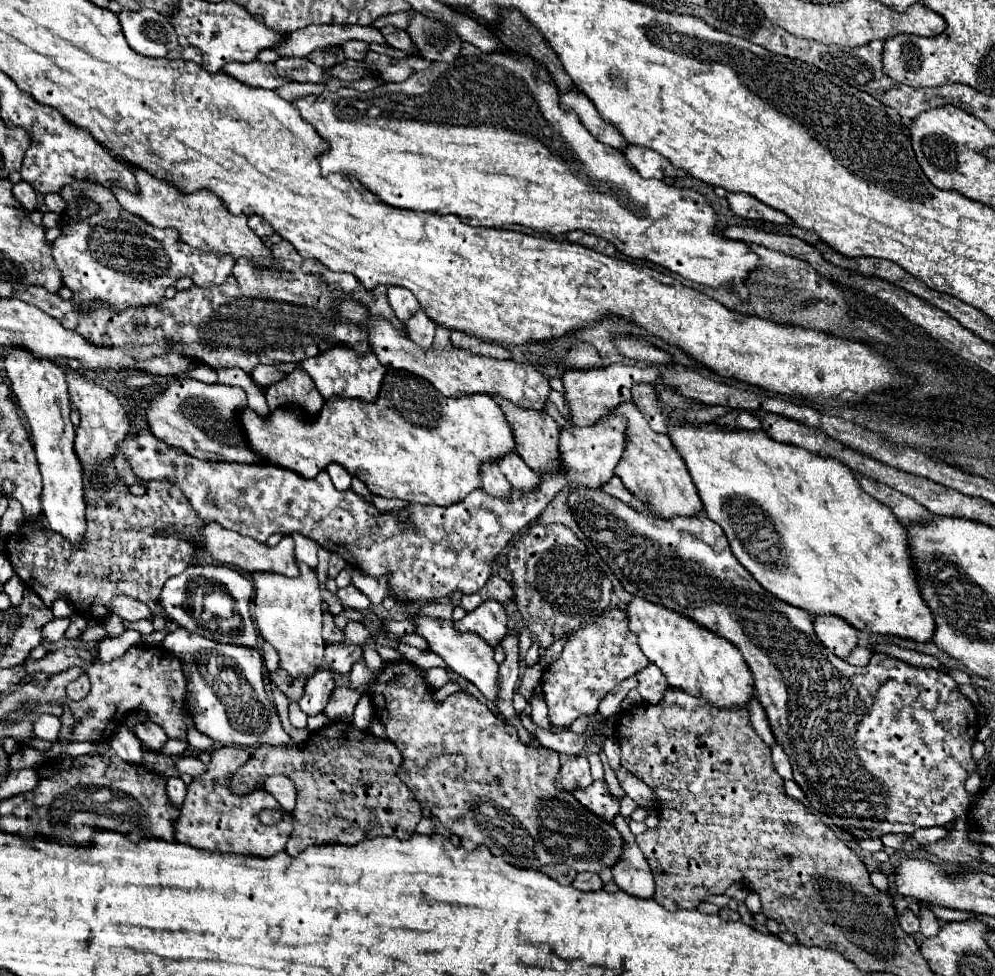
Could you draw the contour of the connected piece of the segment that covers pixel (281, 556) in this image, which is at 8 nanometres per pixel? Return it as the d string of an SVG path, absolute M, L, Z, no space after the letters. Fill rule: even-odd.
M205 523L201 527L201 543L197 541L197 547L201 553L209 553L215 561L231 565L231 567L239 567L247 573L255 573L255 571L273 571L273 573L281 573L287 577L297 577L299 575L299 567L295 561L295 545L291 535L285 535L279 545L269 547L267 543L259 543L251 537L243 537L235 531L229 531L225 527L221 527L219 523Z

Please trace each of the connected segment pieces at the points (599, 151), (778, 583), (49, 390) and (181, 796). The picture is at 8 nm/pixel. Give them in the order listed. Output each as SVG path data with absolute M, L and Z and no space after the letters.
M483 53L481 57L459 57L453 63L431 63L429 69L413 73L403 83L381 83L379 87L371 91L355 91L351 87L341 87L337 91L325 89L319 95L305 95L293 101L293 105L299 109L301 117L313 125L313 129L319 133L319 137L329 145L327 151L323 151L317 159L323 173L345 173L355 177L363 187L367 187L371 193L375 193L383 203L397 207L397 209L411 209L411 211L425 211L435 215L457 215L463 223L471 227L503 227L507 223L521 223L525 227L533 227L537 231L547 233L569 233L573 229L589 231L593 235L605 237L611 241L621 253L635 257L635 259L649 259L661 267L667 267L669 271L681 275L683 279L709 285L709 287L729 287L735 291L735 295L741 301L749 301L749 285L747 277L753 269L759 265L759 255L745 243L745 241L733 241L727 239L721 229L717 227L717 213L707 203L707 199L693 191L693 189L679 189L673 185L665 185L661 179L643 179L633 165L623 157L621 151L597 141L575 113L565 113L559 107L559 91L555 83L551 81L547 69L539 65L533 59L527 59L523 55L501 55L501 53Z
M671 415L667 417L667 435L671 437L677 453L683 457L691 479L699 491L699 497L703 501L703 509L707 513L709 519L713 519L715 523L721 525L721 529L725 531L731 551L737 557L737 561L751 571L751 575L769 591L773 593L777 599L797 605L805 611L809 611L811 615L817 613L833 613L843 617L845 621L853 623L853 627L867 631L867 633L887 633L887 635L899 635L899 637L907 637L907 639L915 639L915 641L929 641L933 637L933 629L935 629L935 621L933 615L929 611L929 607L925 605L925 601L921 599L921 591L917 587L915 581L915 573L911 569L911 561L909 561L909 553L907 553L907 535L905 535L905 527L899 523L899 519L893 515L893 511L879 503L877 499L873 499L871 495L867 495L859 483L855 481L855 477L851 475L849 467L845 467L841 461L833 459L833 457L823 457L817 453L811 453L803 447L791 445L791 443L779 443L773 441L763 429L757 431L743 431L743 429L723 429L717 423L689 423L689 421L677 421Z
M13 347L5 357L5 371L11 381L11 389L17 397L17 405L27 415L31 427L31 441L37 453L39 469L43 475L41 509L49 521L51 531L61 533L75 547L83 545L87 519L85 519L85 493L83 493L83 465L73 449L75 427L69 421L71 403L67 395L65 373L51 359L37 359L23 347Z
M169 777L167 779L167 795L169 795L171 803L177 809L181 809L183 801L185 801L185 795L187 795L187 785L179 777Z

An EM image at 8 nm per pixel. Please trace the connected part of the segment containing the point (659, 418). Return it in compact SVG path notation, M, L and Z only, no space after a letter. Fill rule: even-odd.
M637 383L633 385L631 389L633 393L633 403L641 409L641 413L645 415L647 423L659 431L659 433L665 433L665 413L661 411L661 405L659 405L659 399L655 395L655 389L647 383Z

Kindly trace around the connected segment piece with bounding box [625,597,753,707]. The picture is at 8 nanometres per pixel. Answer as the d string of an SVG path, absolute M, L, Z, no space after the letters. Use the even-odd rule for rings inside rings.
M633 597L625 613L629 629L639 637L641 651L665 673L671 687L701 695L717 707L747 707L753 693L753 675L749 673L741 651L733 643L721 639L697 621L681 613L673 613L673 609L653 605L643 597Z

